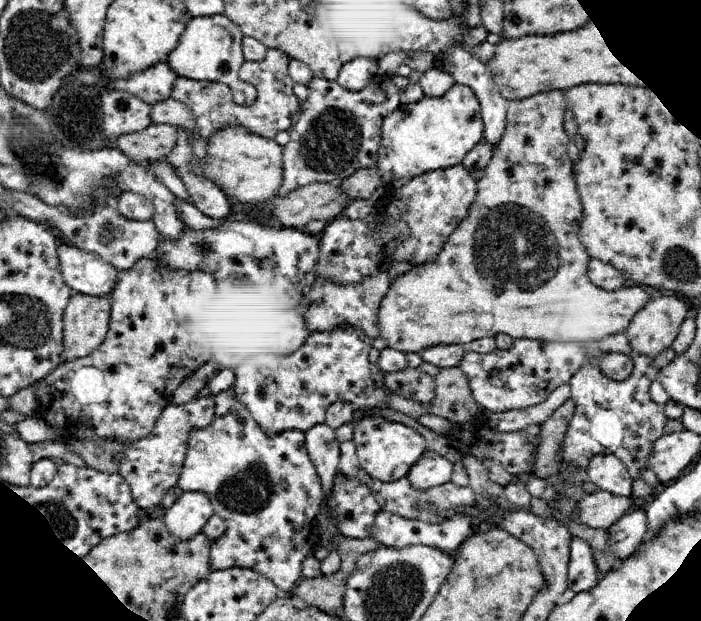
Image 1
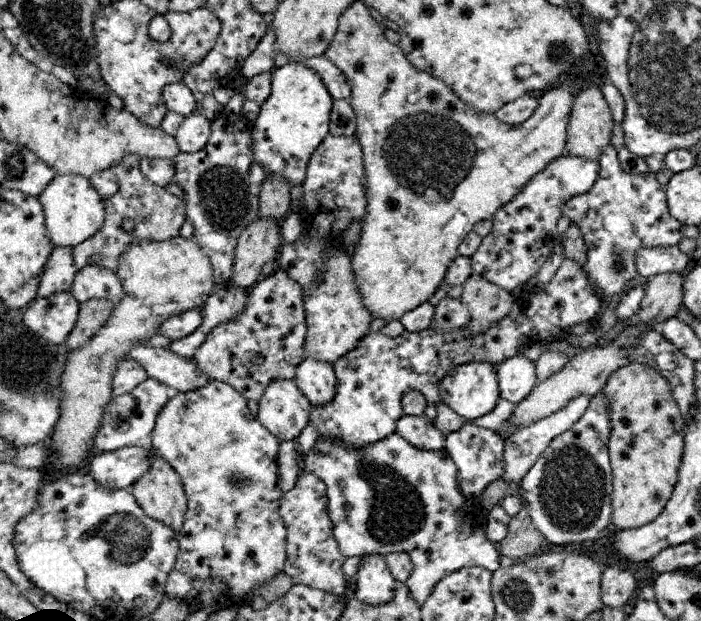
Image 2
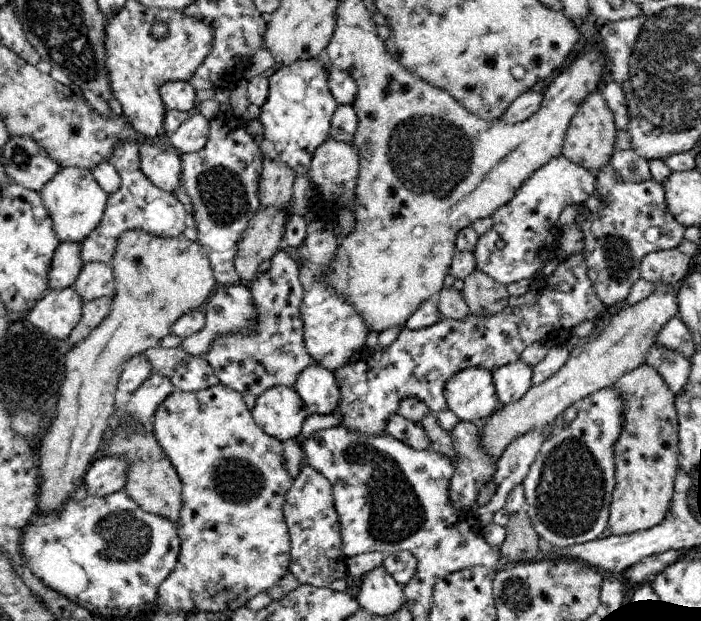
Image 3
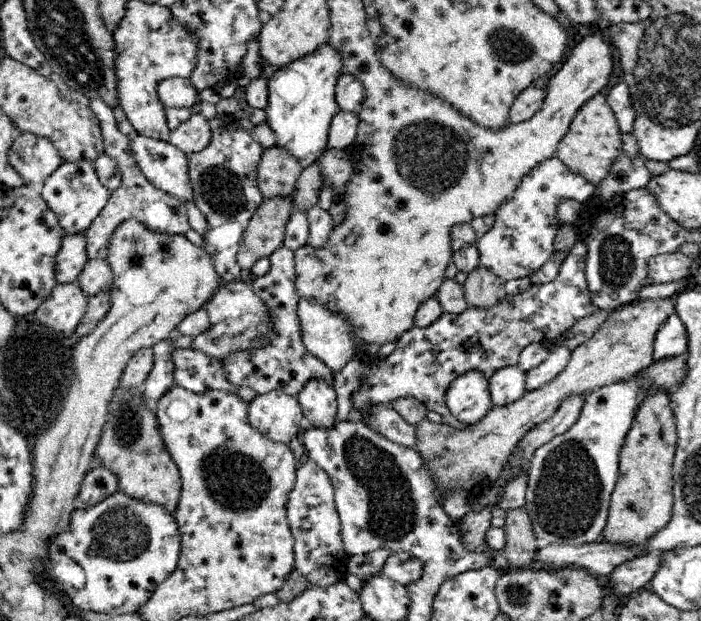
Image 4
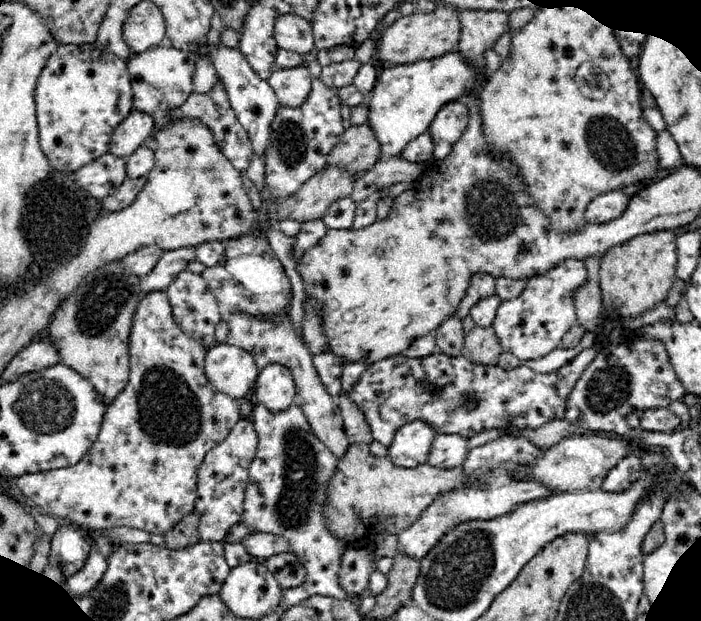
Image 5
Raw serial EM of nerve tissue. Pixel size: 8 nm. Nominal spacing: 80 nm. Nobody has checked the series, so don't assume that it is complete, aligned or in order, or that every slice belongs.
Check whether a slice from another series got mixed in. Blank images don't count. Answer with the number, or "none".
none

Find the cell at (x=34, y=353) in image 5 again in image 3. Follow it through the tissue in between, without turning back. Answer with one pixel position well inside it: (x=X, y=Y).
(x=108, y=475)

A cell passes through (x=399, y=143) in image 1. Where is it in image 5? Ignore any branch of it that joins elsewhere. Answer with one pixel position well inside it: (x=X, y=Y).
(x=405, y=101)

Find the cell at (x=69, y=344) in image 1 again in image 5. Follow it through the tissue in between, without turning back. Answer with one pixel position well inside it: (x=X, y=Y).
(x=90, y=332)

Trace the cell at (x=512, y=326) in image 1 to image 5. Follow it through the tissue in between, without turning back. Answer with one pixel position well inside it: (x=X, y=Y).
(x=377, y=290)

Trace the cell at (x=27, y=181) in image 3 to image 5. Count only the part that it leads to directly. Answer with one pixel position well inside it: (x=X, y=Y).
(x=146, y=29)

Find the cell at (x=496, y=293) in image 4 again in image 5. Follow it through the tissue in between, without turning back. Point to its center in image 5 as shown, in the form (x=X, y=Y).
(x=481, y=346)

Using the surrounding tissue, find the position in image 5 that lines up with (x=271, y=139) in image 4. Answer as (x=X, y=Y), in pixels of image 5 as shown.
(x=357, y=122)

